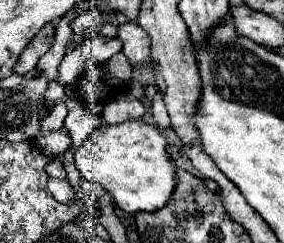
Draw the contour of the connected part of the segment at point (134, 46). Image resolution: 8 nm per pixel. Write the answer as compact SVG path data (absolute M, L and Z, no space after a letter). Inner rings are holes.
M127 22L119 26L119 38L123 40L123 54L131 62L131 66L151 66L149 56L149 38L147 32L137 24L137 22Z

